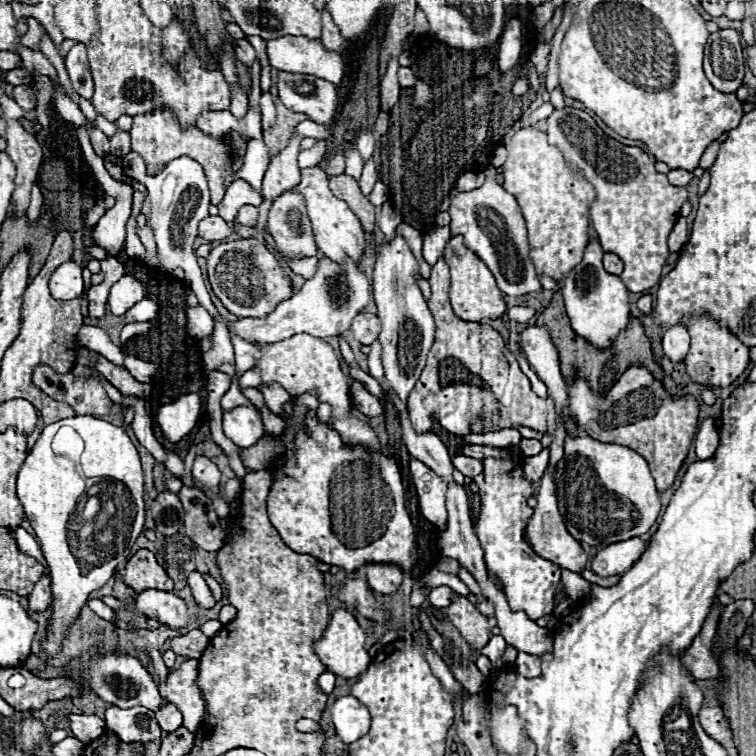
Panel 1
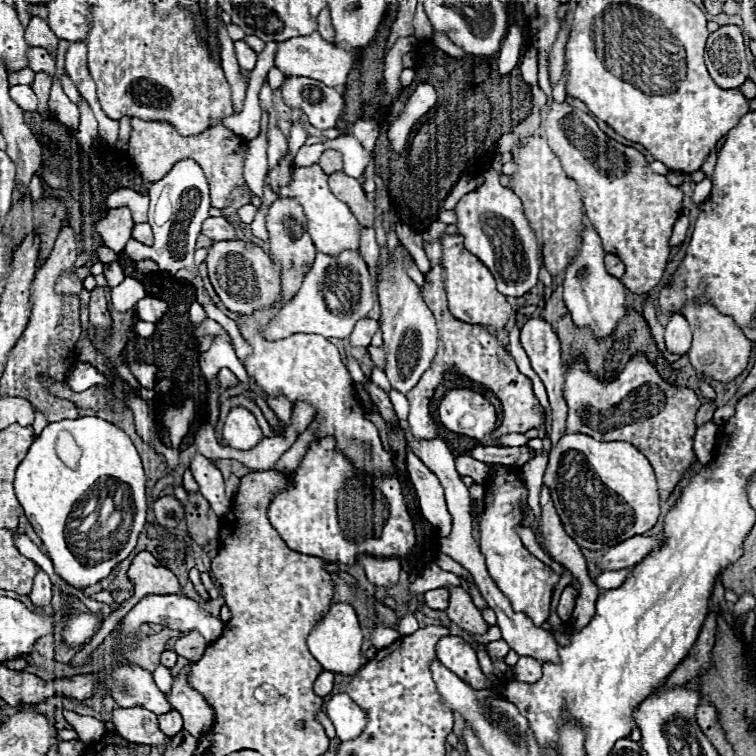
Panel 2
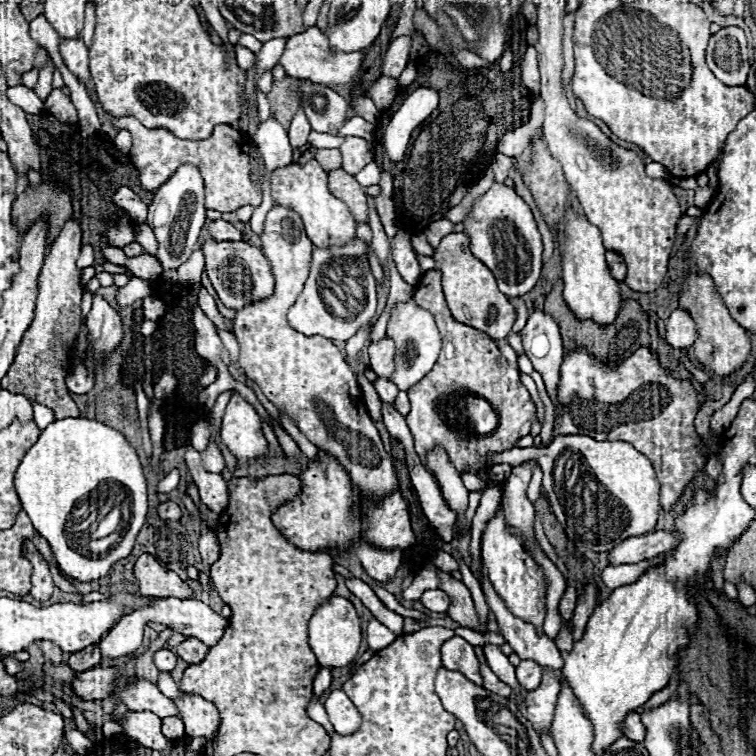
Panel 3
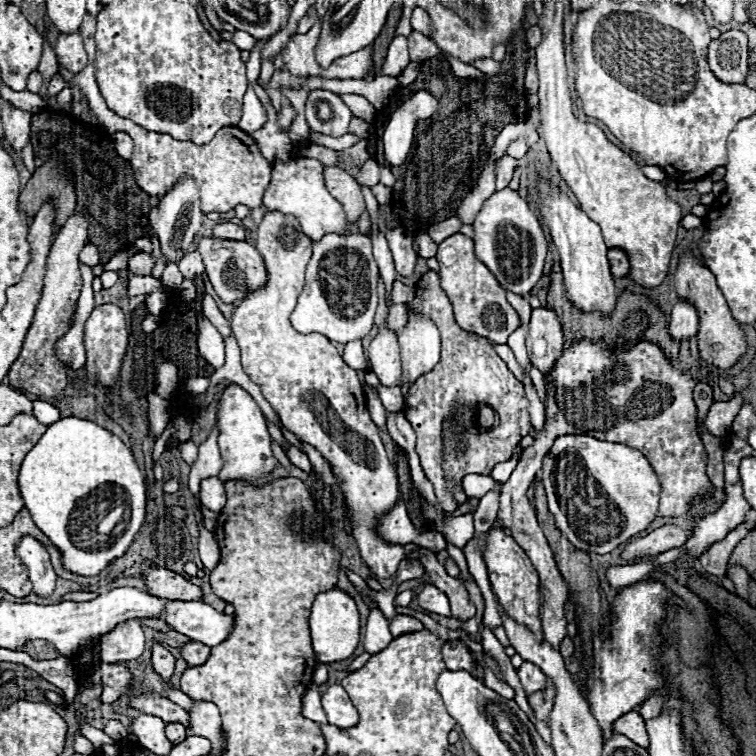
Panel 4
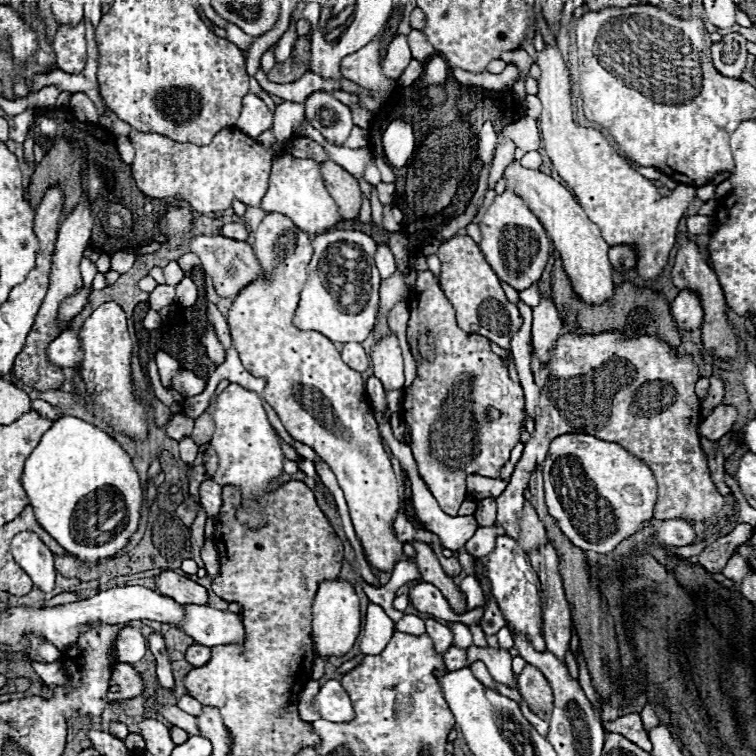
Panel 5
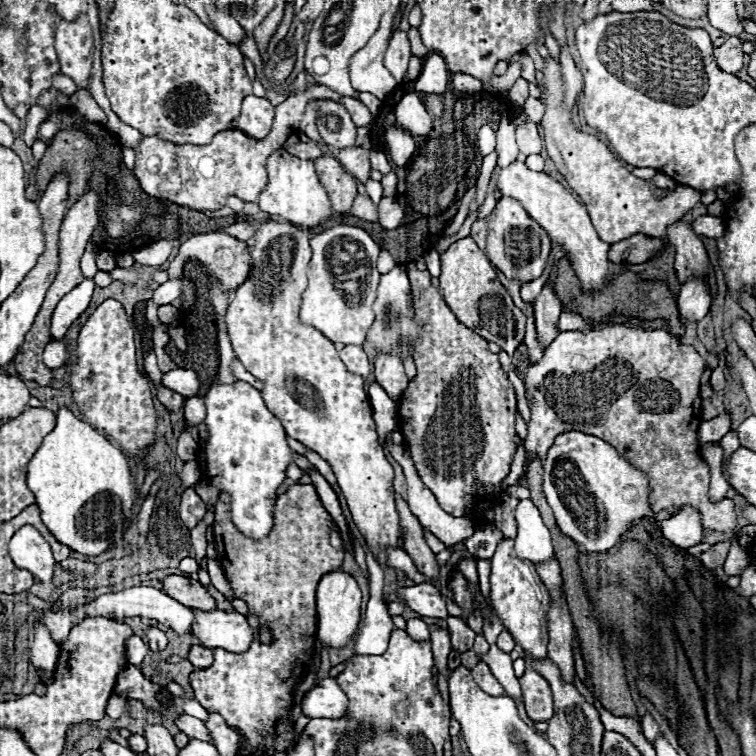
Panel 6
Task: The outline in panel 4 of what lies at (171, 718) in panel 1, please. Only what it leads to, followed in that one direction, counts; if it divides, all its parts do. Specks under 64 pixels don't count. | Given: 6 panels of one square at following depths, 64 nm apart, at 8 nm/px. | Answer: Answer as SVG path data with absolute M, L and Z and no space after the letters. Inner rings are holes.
M170 722L166 726L166 736L170 738L172 744L180 744L186 738L186 728L182 724L178 724L178 722Z

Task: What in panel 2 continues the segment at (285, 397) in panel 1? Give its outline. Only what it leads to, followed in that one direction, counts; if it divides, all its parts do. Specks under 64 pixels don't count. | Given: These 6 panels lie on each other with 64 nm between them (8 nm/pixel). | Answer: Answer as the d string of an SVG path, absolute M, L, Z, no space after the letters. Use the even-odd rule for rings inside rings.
M268 396L268 406L276 412L276 416L278 416L280 422L284 422L286 426L290 426L290 420L292 420L292 404L286 398L282 398L282 396L270 398Z

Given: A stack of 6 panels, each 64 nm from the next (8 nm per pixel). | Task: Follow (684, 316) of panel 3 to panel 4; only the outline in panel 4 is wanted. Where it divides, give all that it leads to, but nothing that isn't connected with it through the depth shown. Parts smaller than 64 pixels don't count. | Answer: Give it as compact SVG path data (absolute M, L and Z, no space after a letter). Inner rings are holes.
M678 300L676 306L670 312L670 324L668 324L670 334L676 340L684 338L694 338L698 332L698 312L692 302L688 300Z

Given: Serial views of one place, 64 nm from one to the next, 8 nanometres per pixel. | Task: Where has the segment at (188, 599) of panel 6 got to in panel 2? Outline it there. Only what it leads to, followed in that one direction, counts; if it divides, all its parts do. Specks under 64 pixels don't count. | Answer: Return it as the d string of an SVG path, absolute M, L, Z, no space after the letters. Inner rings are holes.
M140 552L130 564L128 578L134 584L134 596L124 602L124 610L128 612L138 600L148 594L180 594L182 586L174 572L160 566L160 562L150 552Z

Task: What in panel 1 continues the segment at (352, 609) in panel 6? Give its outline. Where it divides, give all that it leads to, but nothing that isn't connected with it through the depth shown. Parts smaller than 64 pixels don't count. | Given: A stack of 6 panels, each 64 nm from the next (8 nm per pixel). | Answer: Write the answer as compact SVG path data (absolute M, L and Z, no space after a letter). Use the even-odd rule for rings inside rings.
M336 608L322 638L312 646L330 672L344 678L356 678L372 662L364 650L364 638L364 630L358 626L354 614L344 608Z

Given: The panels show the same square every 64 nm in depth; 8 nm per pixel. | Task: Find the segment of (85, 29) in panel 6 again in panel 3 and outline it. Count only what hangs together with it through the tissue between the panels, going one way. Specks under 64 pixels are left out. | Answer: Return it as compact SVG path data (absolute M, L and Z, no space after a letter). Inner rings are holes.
M64 38L60 42L60 54L68 70L86 86L92 86L90 72L88 72L88 48L80 38Z

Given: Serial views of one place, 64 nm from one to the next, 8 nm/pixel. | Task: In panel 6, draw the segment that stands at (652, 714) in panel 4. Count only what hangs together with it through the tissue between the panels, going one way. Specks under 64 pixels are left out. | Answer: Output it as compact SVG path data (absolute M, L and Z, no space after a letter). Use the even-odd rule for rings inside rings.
M648 714L642 718L642 732L644 732L646 740L654 746L654 742L656 742L658 736L660 736L660 730L658 730L658 724L656 724Z

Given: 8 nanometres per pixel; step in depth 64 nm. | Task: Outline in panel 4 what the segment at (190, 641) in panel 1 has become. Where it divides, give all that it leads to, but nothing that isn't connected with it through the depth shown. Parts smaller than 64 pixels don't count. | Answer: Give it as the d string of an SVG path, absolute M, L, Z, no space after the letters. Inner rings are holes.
M188 642L182 646L182 658L190 664L190 666L200 666L208 660L210 656L210 648L208 646L202 646L200 642Z

